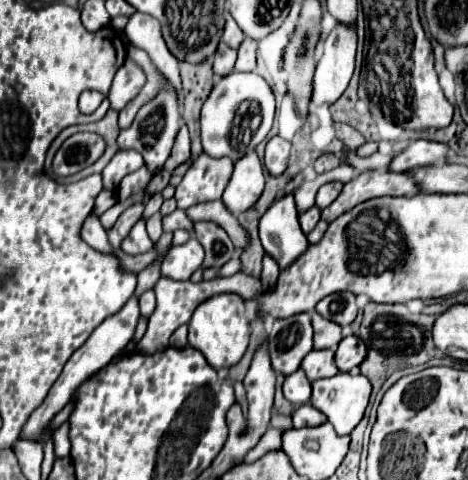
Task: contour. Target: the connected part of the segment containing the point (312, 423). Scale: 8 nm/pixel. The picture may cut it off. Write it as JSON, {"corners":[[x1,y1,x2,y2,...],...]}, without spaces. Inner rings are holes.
{"corners":[[311,403,301,405,295,413,293,413,293,427,319,427,327,423,327,417,317,411]]}

